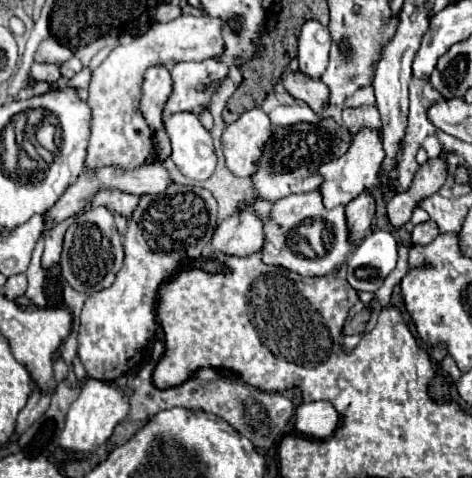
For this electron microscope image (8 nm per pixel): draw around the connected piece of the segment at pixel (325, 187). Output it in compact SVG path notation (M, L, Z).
M362 127L352 137L346 155L338 157L336 161L322 163L318 167L318 175L322 175L322 179L324 179L324 183L318 187L324 207L332 209L336 205L348 205L362 191L376 189L380 185L380 169L382 169L384 157L386 157L386 153L382 149L382 131L372 129L372 127Z

